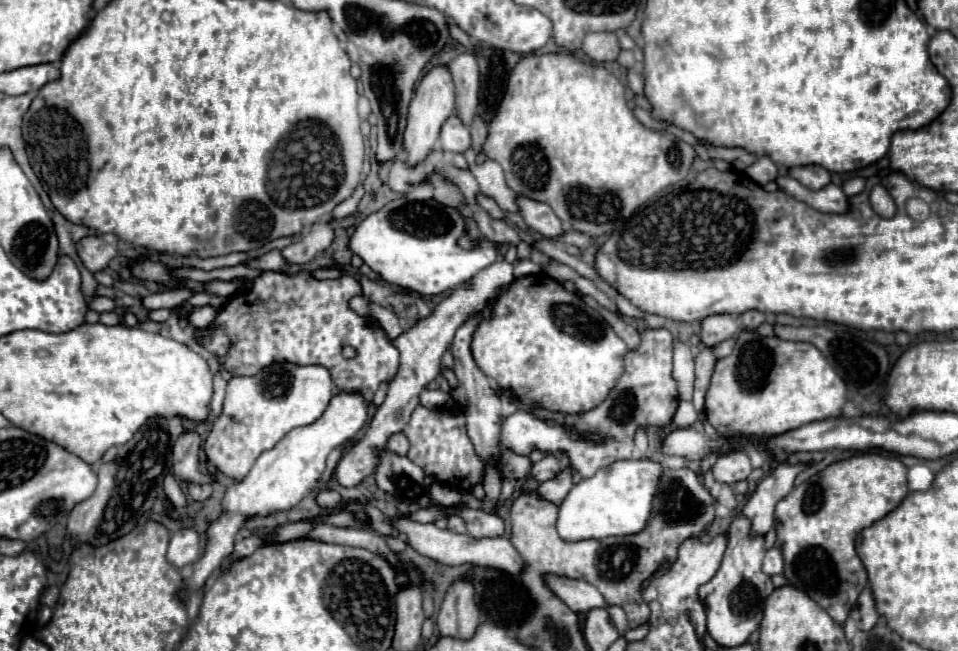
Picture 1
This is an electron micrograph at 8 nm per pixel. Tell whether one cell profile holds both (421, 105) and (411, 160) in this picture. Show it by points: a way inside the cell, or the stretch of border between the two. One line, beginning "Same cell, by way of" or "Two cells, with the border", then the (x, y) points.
Same cell, by way of (414, 154)

